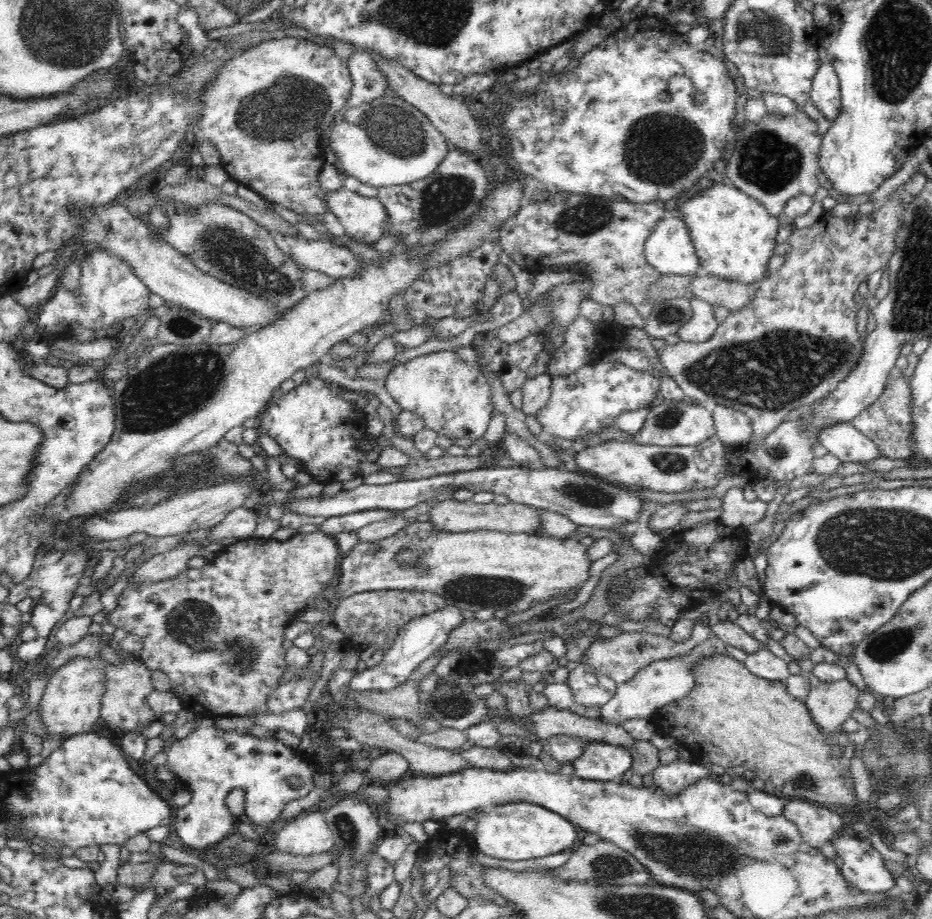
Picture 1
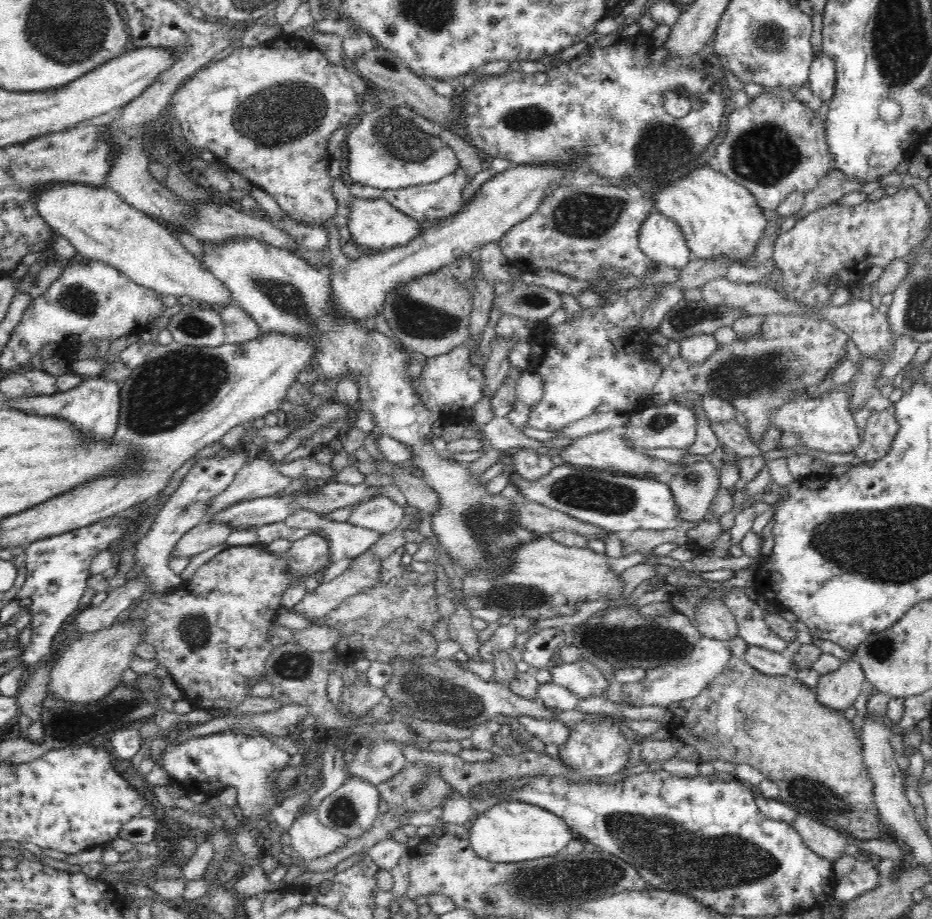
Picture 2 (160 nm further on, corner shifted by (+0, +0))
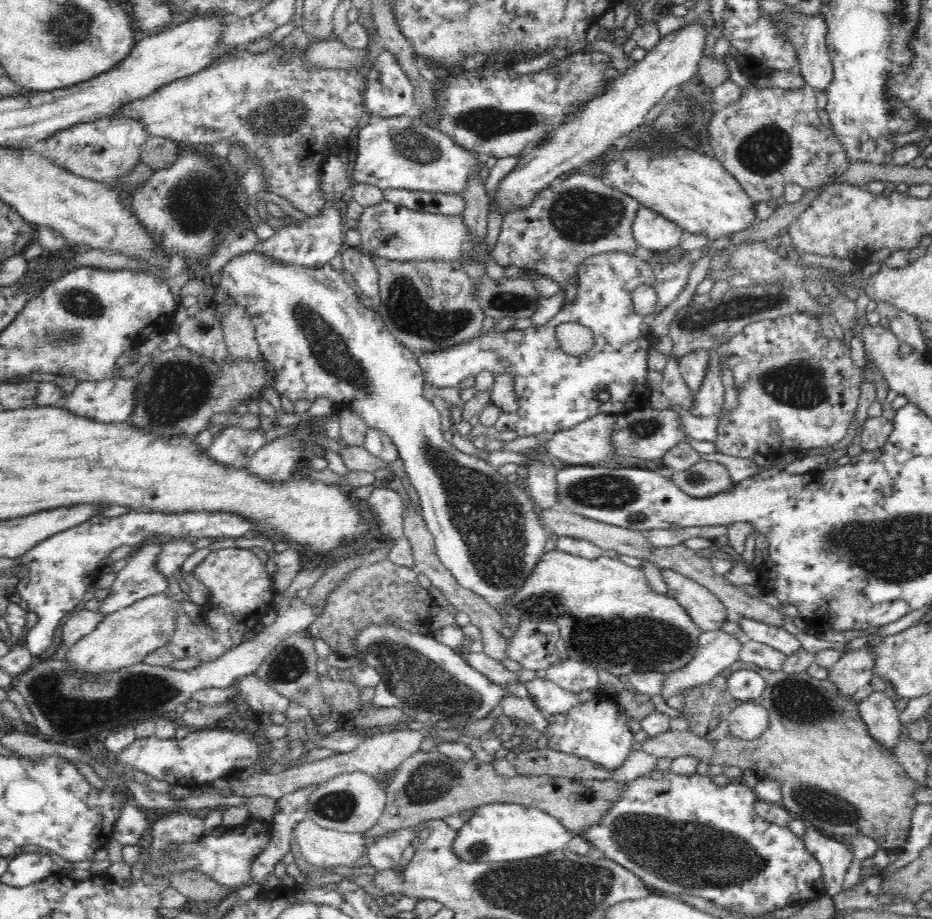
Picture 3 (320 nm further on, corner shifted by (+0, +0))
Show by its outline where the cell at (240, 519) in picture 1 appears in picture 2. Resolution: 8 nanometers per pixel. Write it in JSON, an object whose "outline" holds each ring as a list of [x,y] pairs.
{"outline":[[[202,522],[184,534],[176,544],[173,557],[193,557],[211,548],[222,545],[234,529],[224,523]]]}

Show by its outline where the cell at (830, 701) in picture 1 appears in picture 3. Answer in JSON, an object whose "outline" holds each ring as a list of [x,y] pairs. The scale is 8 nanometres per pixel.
{"outline":[[[870,645],[846,652],[830,670],[832,679],[842,695],[859,694],[868,688],[875,672],[875,656]]]}

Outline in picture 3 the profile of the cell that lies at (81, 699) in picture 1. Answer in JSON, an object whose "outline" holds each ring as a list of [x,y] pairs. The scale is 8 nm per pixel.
{"outline":[[[166,592],[142,598],[131,606],[106,615],[90,634],[82,636],[70,648],[65,659],[75,669],[75,675],[90,672],[98,676],[104,672],[116,672],[120,668],[143,663],[152,652],[170,642],[181,607],[181,602],[170,598]]]}

